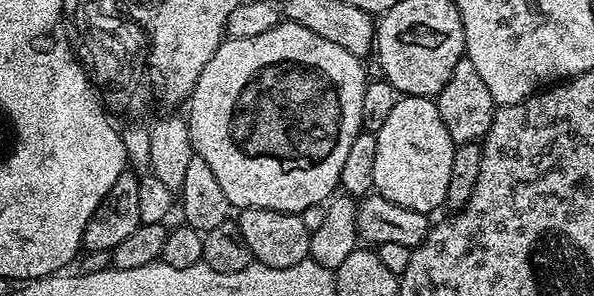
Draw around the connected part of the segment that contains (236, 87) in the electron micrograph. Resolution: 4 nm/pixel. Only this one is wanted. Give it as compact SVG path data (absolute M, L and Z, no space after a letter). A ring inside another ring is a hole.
M280 21L275 27L269 29L268 32L260 33L257 37L224 38L223 43L217 49L217 53L213 53L213 57L209 57L205 69L201 69L201 77L197 77L197 85L191 90L191 98L189 100L191 112L186 112L185 118L187 120L187 127L191 131L191 144L195 147L196 155L200 155L208 163L209 170L217 176L217 181L221 184L221 190L224 191L225 197L230 201L232 208L256 207L257 209L302 213L305 209L309 209L309 205L326 204L336 194L339 187L339 178L341 177L341 165L345 165L345 157L349 153L349 148L352 147L353 141L359 136L363 125L361 121L361 101L365 98L365 89L369 82L369 76L363 72L363 63L364 60L358 55L349 53L349 49L341 49L341 45L333 45L333 41L325 41L325 37L317 37L317 33L313 33L313 29L305 29L305 25L297 25L296 23L288 23L286 21Z

